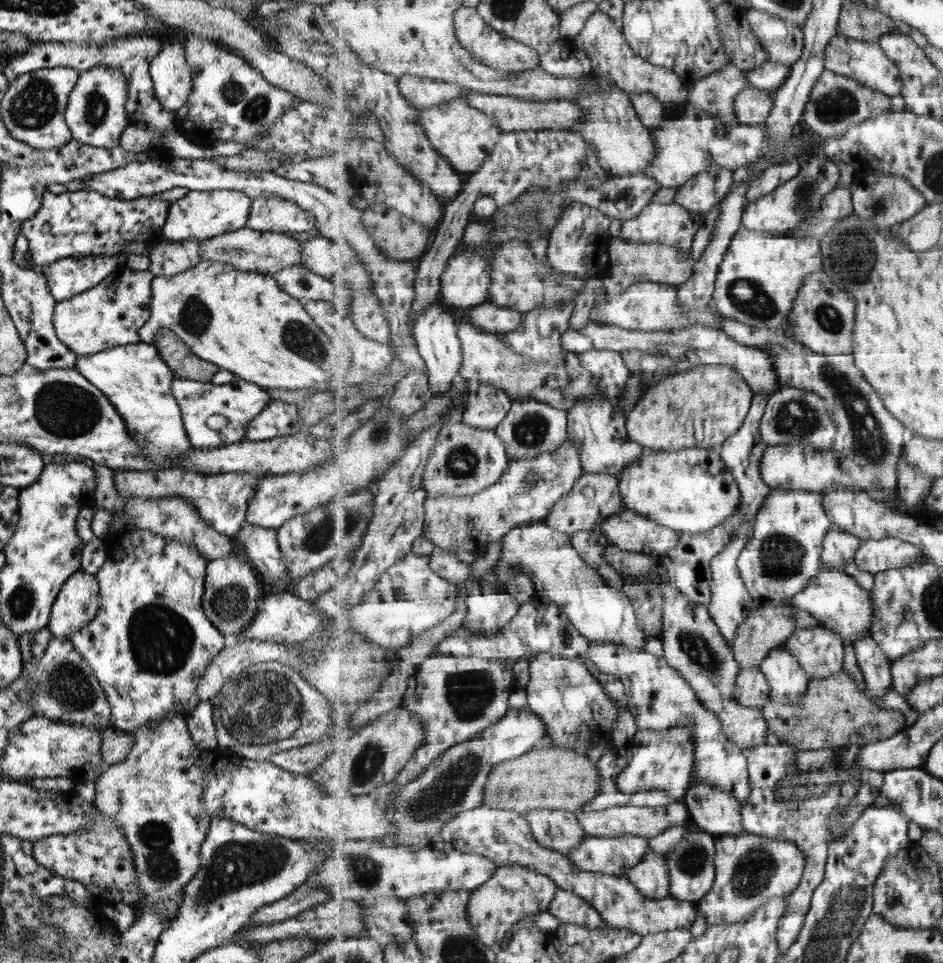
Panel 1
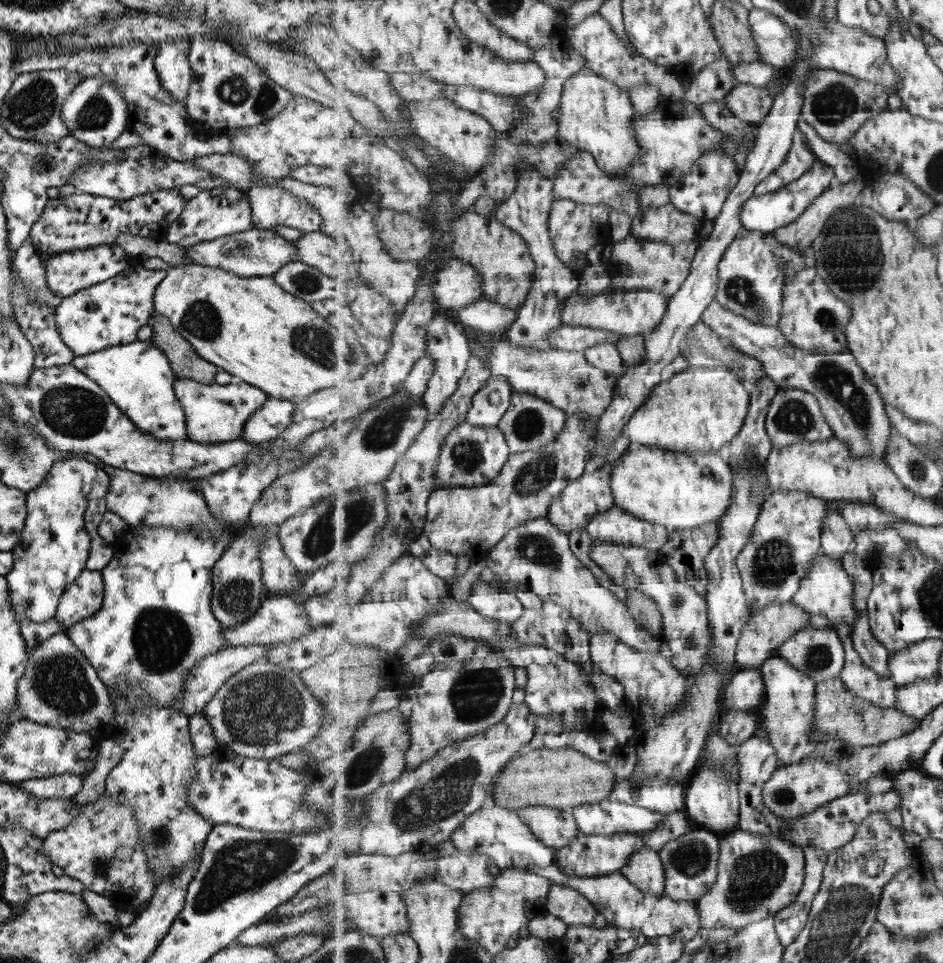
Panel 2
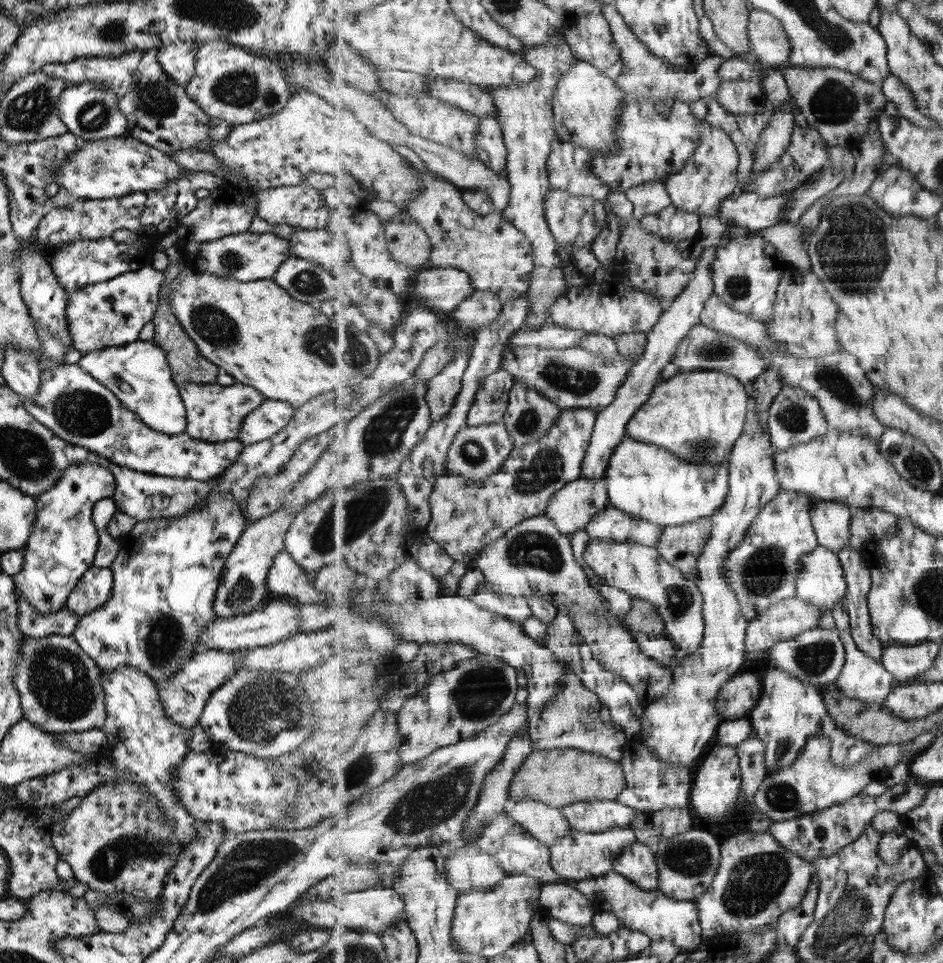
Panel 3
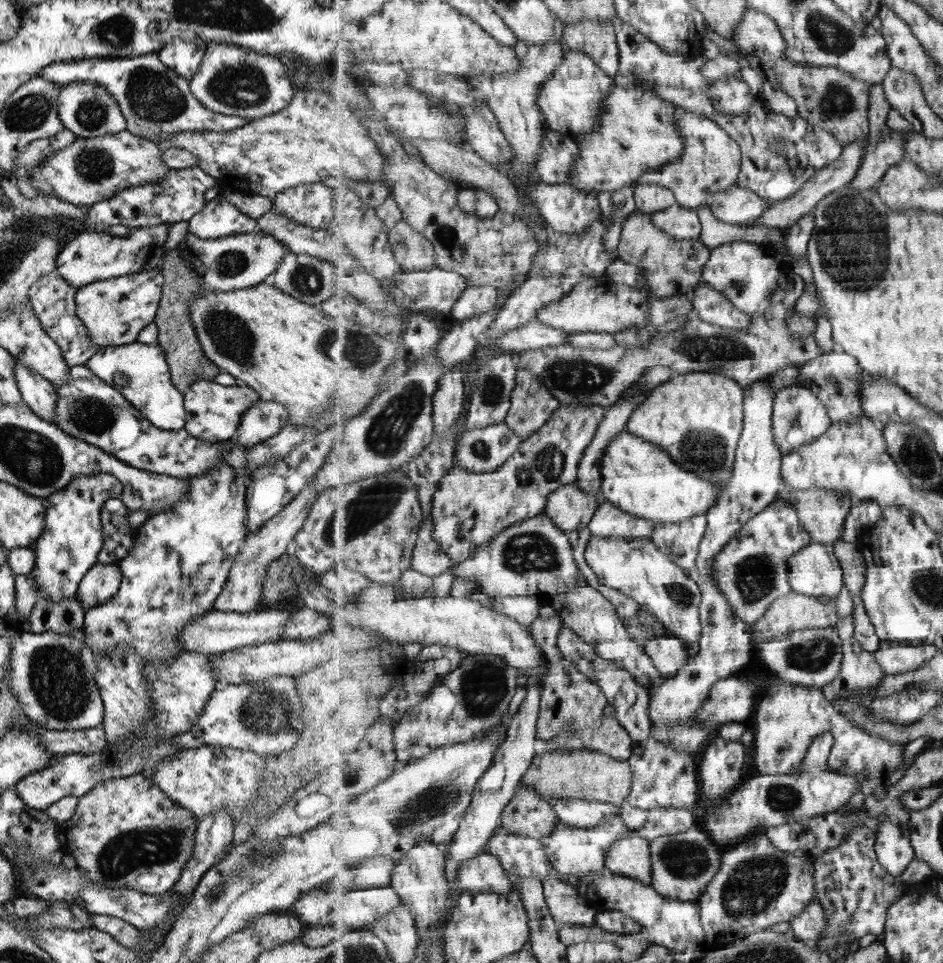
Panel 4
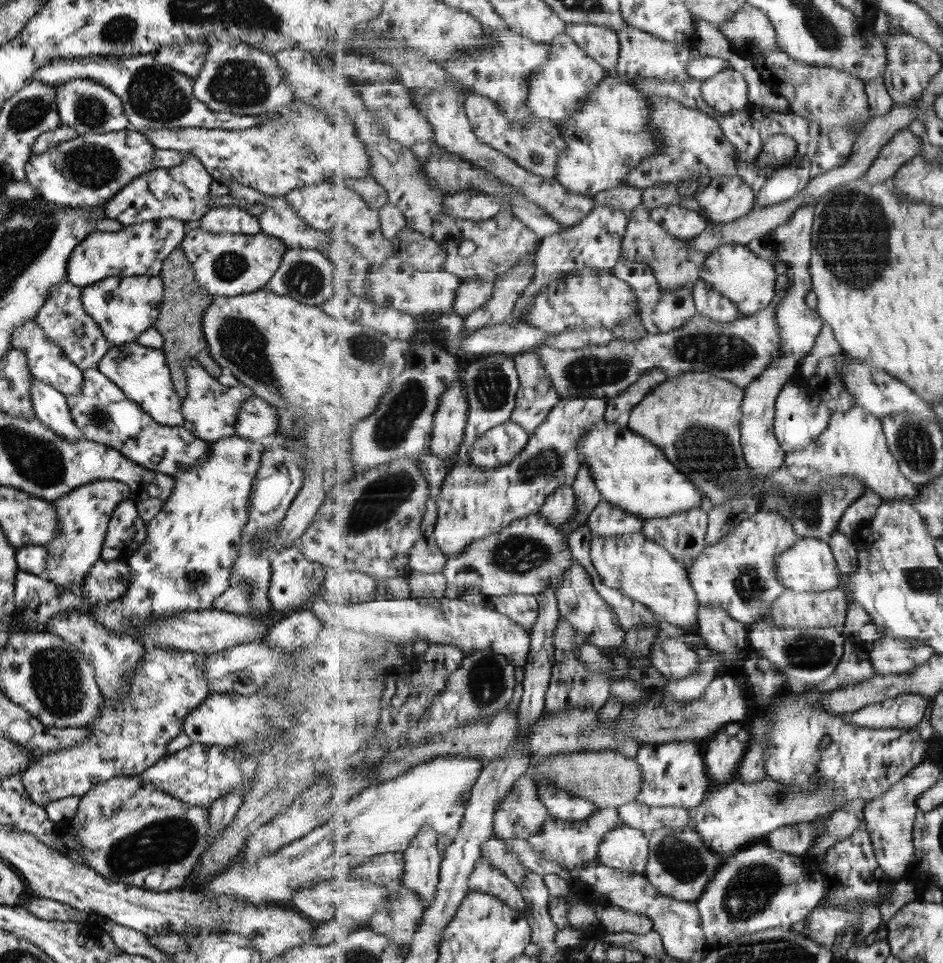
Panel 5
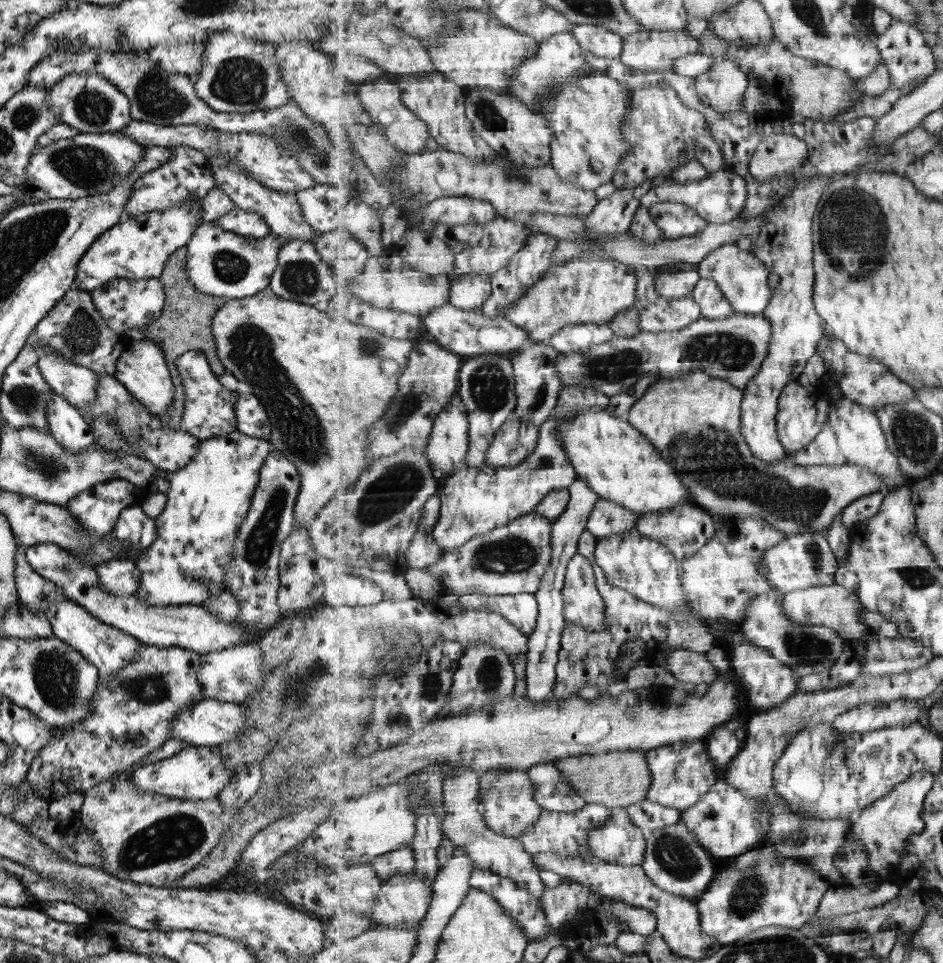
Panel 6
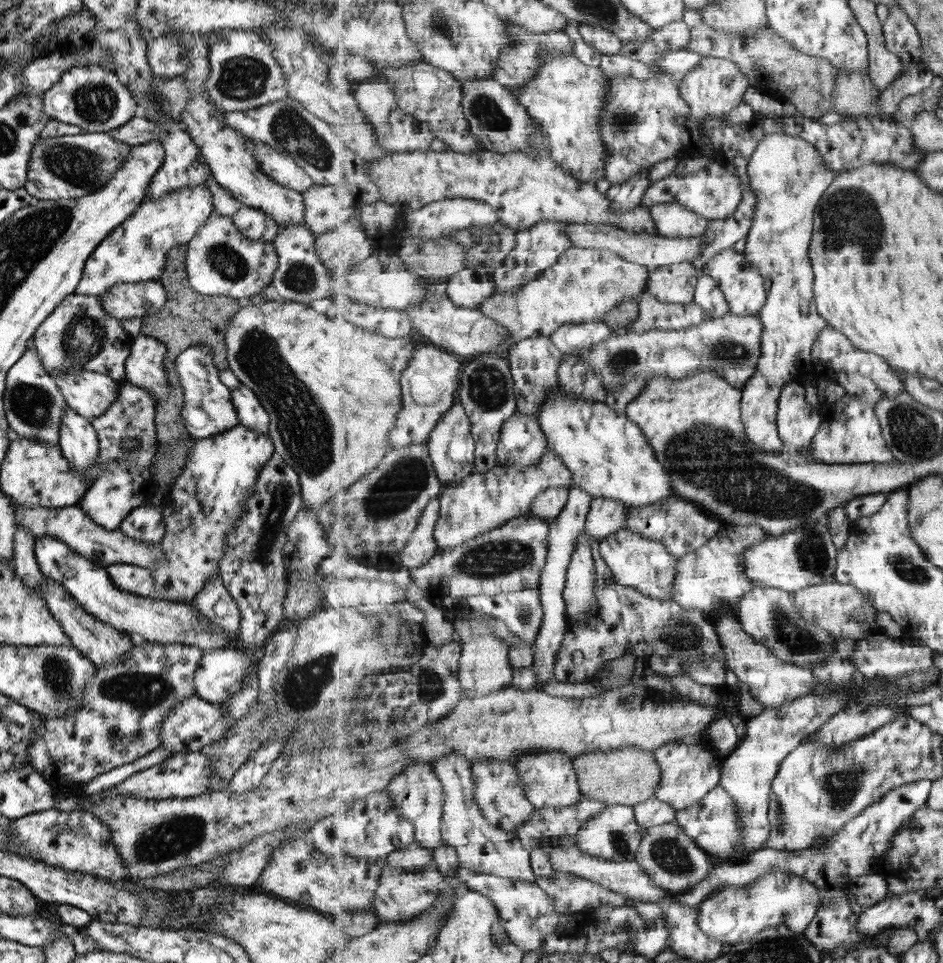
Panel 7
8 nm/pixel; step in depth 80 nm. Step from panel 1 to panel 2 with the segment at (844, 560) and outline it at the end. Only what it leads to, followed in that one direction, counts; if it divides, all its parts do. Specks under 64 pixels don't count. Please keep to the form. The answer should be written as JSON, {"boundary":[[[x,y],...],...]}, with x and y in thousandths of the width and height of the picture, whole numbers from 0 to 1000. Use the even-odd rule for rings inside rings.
{"boundary":[[[879,528],[878,537],[873,545],[873,574],[883,582],[893,582],[899,573],[907,572],[908,556],[908,552],[901,549],[893,532]]]}

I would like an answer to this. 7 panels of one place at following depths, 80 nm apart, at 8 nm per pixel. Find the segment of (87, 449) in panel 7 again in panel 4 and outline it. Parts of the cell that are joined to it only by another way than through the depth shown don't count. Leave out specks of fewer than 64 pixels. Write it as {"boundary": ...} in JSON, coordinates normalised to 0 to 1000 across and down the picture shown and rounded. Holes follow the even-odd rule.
{"boundary":[[[19,374],[14,380],[14,391],[18,398],[21,412],[34,430],[52,440],[58,441],[59,409],[56,401],[29,384],[27,375]]]}

